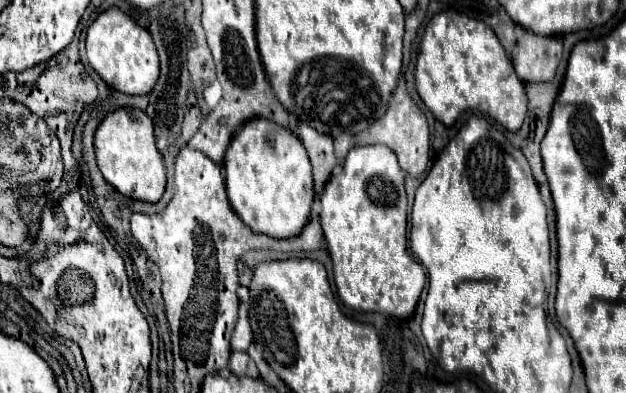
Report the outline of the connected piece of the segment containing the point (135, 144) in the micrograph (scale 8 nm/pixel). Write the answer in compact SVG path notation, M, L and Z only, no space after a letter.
M118 108L110 112L96 130L94 146L98 166L106 182L114 186L120 194L142 202L158 202L162 198L166 188L164 160L156 148L154 124L142 110Z

